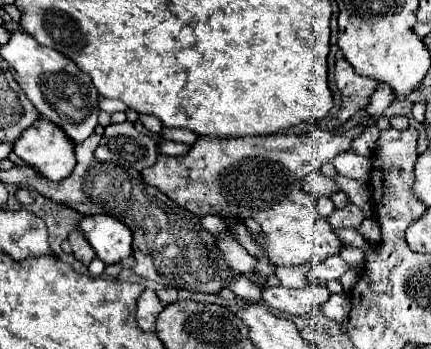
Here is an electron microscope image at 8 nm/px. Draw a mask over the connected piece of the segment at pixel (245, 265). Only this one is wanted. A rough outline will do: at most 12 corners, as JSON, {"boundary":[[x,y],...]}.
{"boundary":[[217,237],[221,257],[233,271],[255,269],[257,259],[235,239]]}

